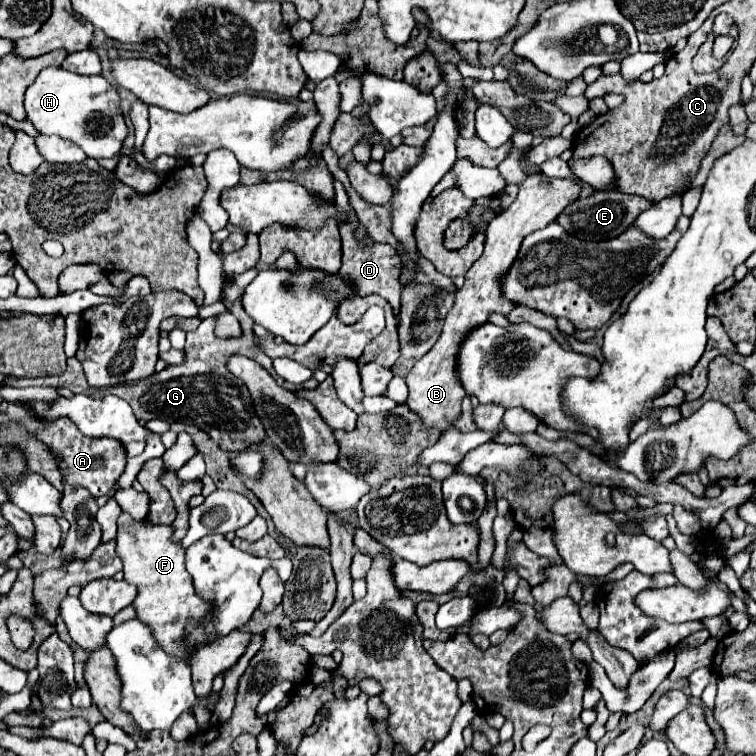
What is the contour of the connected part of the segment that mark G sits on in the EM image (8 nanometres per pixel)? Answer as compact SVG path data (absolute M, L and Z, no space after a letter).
M227 307L229 311L233 311L233 315L239 319L241 323L241 331L243 335L239 339L219 339L215 337L213 329L215 329L215 321L217 317L209 317L203 319L197 331L187 333L187 343L185 343L185 363L175 365L175 367L167 367L161 373L153 373L147 379L141 381L131 381L131 383L123 383L123 385L113 385L107 389L95 389L89 387L85 381L85 373L81 369L81 365L77 363L75 357L67 359L67 369L61 375L51 375L51 377L43 377L43 379L13 379L7 377L7 383L13 387L41 387L41 385L51 385L51 387L69 387L73 393L83 393L89 397L101 397L105 393L113 393L121 399L125 399L135 417L149 421L149 419L163 419L167 423L191 423L203 431L207 431L211 435L211 439L225 451L243 451L247 447L253 447L261 441L265 441L265 429L261 425L261 421L251 421L247 419L247 405L253 405L249 391L245 389L245 383L241 379L235 379L225 361L231 355L245 355L253 361L257 361L271 375L275 375L271 359L262 351L255 347L253 343L253 319L243 311L243 307Z

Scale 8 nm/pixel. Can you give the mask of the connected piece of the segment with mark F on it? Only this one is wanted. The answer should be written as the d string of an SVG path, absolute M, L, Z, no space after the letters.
M121 513L117 519L117 553L123 559L123 573L125 573L125 581L133 583L139 587L139 595L133 601L133 607L137 611L137 619L141 619L143 623L147 623L153 633L157 643L163 645L163 649L169 655L177 655L177 657L187 657L187 661L191 659L195 649L185 649L181 639L183 639L183 629L187 625L189 619L203 619L209 615L211 605L205 603L193 589L193 581L185 569L185 549L179 547L179 543L171 541L173 535L173 527L171 525L153 525L149 521L133 521L129 517L129 513Z

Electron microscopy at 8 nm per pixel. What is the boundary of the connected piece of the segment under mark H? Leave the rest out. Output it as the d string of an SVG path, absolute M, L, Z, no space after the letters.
M47 67L25 93L27 119L43 135L59 135L77 143L87 157L103 159L119 155L129 133L119 107L117 89L101 75L75 75L63 67Z

